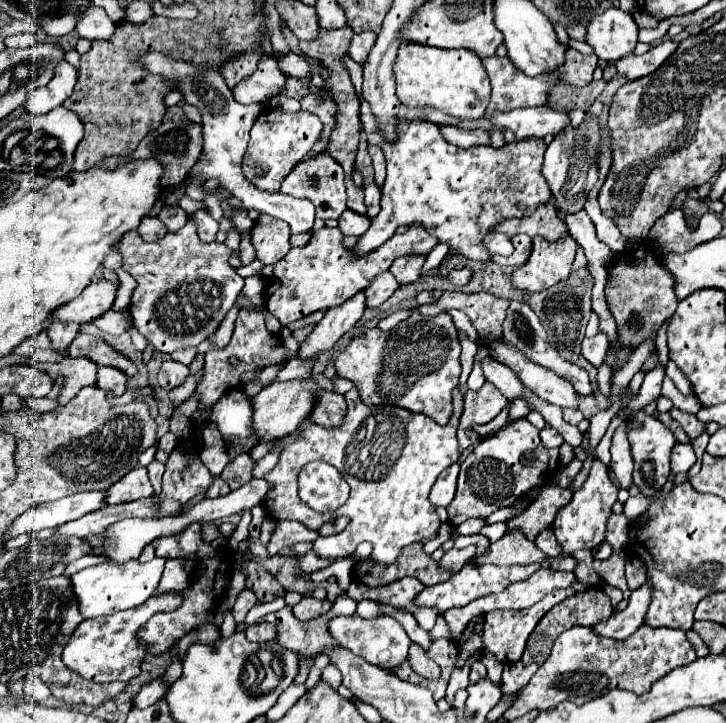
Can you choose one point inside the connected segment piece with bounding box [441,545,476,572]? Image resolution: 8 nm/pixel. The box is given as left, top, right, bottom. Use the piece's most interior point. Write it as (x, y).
(456, 559)

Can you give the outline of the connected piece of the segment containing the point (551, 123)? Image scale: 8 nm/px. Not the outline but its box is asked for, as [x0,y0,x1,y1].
[489,106,569,140]

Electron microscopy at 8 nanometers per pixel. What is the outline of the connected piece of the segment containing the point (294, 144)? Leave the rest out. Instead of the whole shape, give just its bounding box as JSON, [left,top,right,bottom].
[243,108,323,192]

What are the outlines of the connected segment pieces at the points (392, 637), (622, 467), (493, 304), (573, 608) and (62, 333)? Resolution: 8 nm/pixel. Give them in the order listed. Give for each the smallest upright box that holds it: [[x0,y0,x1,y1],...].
[[329,614,411,672],[609,422,633,488],[417,290,507,336],[521,588,613,664],[47,322,79,348]]

